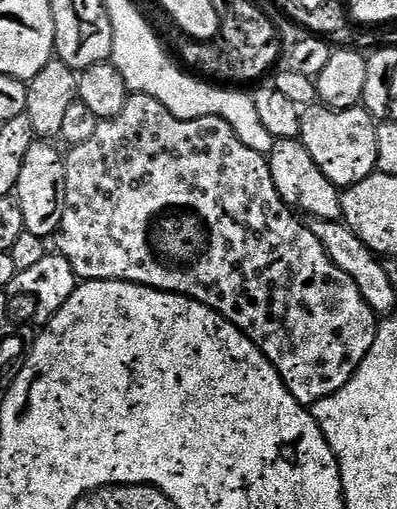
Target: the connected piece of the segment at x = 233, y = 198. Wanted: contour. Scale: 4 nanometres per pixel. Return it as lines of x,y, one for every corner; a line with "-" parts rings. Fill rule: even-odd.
133,93
129,97
127,105
124,106
122,112
118,116
109,118
107,120
100,120
95,123
96,131
93,132
89,138
84,138
72,151
68,154
68,175
62,178
62,216
60,222
60,229
58,231
58,239
60,238
59,253
70,262
73,272
76,274
77,279
90,280
90,281
126,281
132,282
134,285
153,286
158,290
167,290
174,293
183,294
187,297
194,298
198,302
204,302
211,310
217,310
223,317
226,317
238,329
243,330
253,342
260,347
262,353
276,366
277,371
284,378
285,384
288,386
294,397
299,398
305,404
315,404
321,398
330,396
334,392
338,392
349,382
356,374
357,368
362,364
366,355
370,352
371,346
376,341
377,327
372,324
373,315
370,313
369,304
366,299
360,295
355,294
349,281
342,279
342,273
335,265
334,262
324,262
326,254
320,254
320,249
324,247
323,243
316,246
316,242
260,242
260,234
276,234
276,230
268,230
268,226
276,226
276,222
272,222
272,218
276,218
276,214
280,214
280,208
284,202
278,206
268,206
268,202
264,202
264,206
260,206
260,189
272,181
271,168
269,163
263,157
237,137
237,134
232,129
232,125
224,121
220,117
204,118
204,119
179,119
169,112
159,100
151,98
144,94

